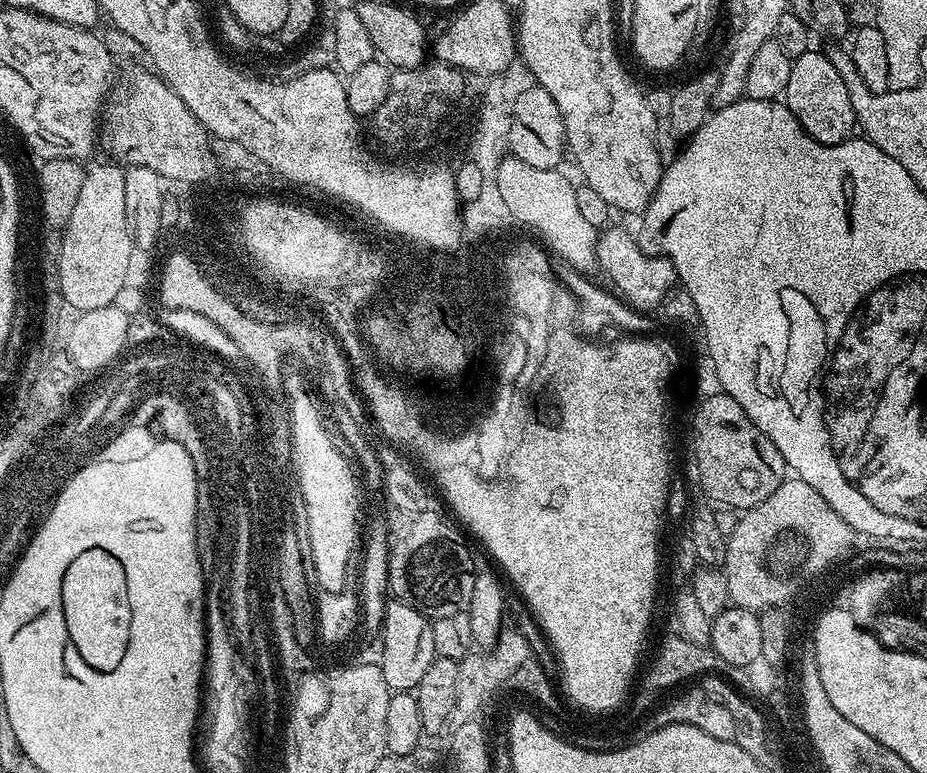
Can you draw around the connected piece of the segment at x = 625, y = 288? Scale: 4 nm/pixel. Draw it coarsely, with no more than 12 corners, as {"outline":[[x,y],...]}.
{"outline":[[602,232],[602,272],[635,311],[655,311],[677,283],[671,257],[635,235]]}

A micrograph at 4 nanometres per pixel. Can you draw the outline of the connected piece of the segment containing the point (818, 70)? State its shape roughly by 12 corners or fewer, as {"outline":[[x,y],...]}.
{"outline":[[823,51],[792,61],[782,100],[806,134],[840,144],[857,127]]}

